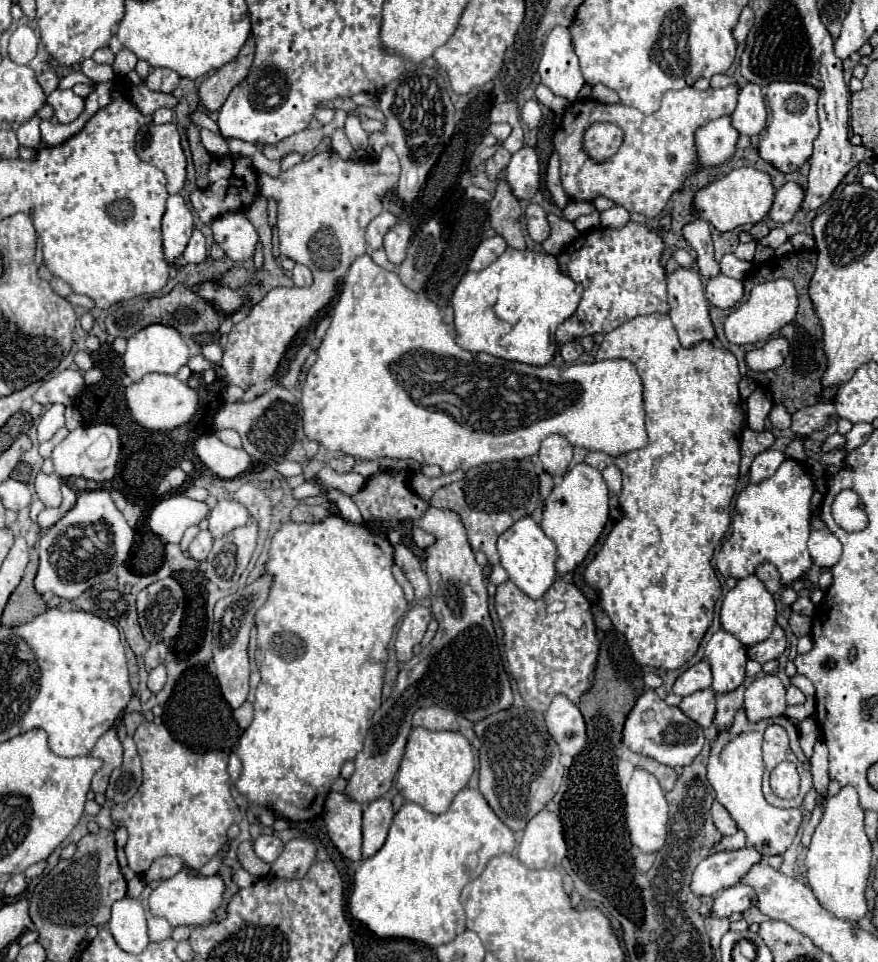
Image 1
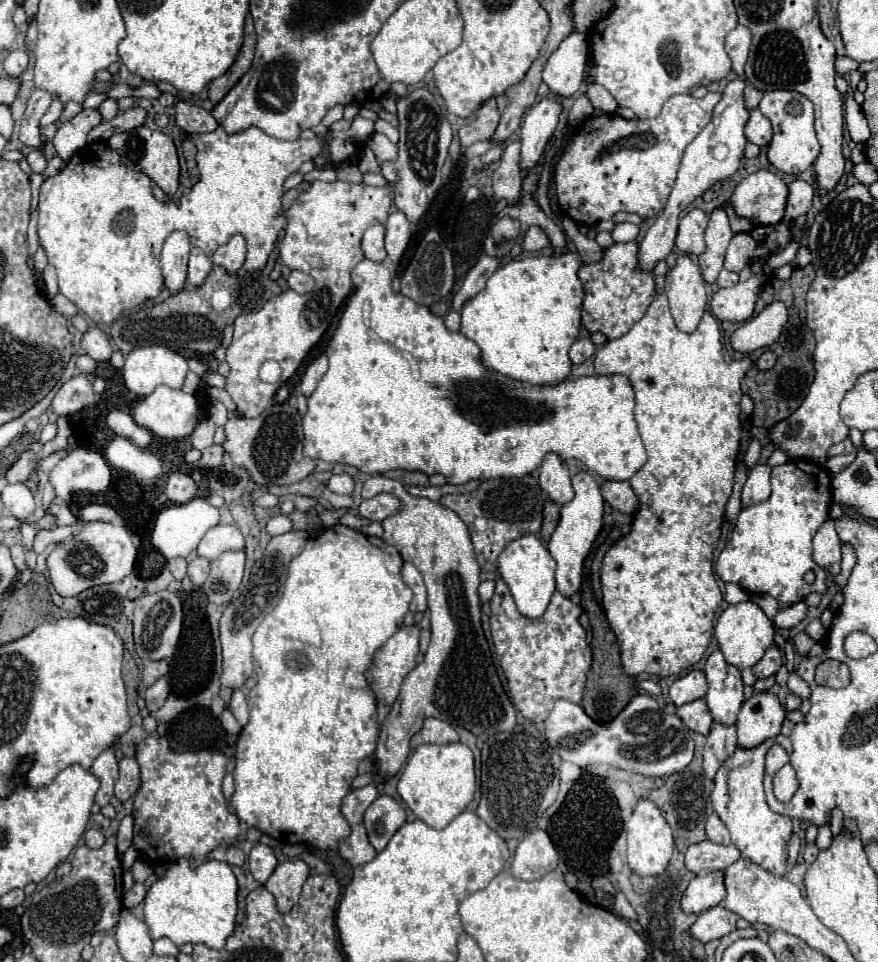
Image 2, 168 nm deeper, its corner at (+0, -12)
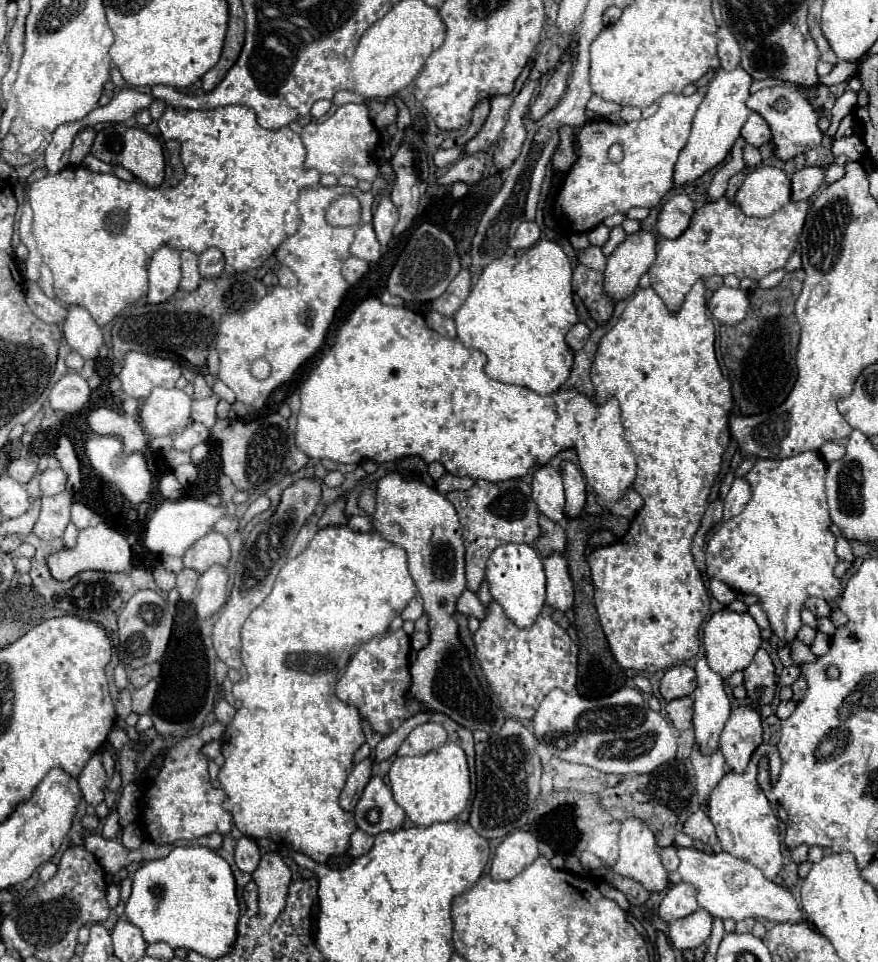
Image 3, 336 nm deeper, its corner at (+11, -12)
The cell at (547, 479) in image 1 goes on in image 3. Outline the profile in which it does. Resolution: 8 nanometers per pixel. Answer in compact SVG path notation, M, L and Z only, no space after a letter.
M545 516L539 518L539 526L541 526L541 534L535 544L537 544L537 550L541 552L541 556L549 556L551 552L563 552L565 550L563 526Z

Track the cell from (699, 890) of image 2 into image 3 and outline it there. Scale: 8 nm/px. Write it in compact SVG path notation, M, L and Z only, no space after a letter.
M679 882L679 884L671 886L669 892L665 894L665 898L663 898L661 906L659 906L659 916L665 922L673 922L673 920L689 916L697 908L699 908L697 888L689 886L687 882Z

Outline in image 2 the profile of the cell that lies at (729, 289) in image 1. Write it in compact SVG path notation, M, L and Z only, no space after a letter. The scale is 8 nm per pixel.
M752 276L746 282L738 282L732 288L720 288L714 292L710 310L718 320L728 322L744 322L754 314L756 300L760 296L760 288L764 284L764 276Z

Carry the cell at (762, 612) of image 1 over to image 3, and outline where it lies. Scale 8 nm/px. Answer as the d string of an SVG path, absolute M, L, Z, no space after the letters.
M719 610L715 612L705 628L703 628L703 648L707 654L707 662L711 670L719 672L723 678L729 678L737 670L745 670L753 660L757 648L761 646L761 629L749 612L733 612L733 610Z

